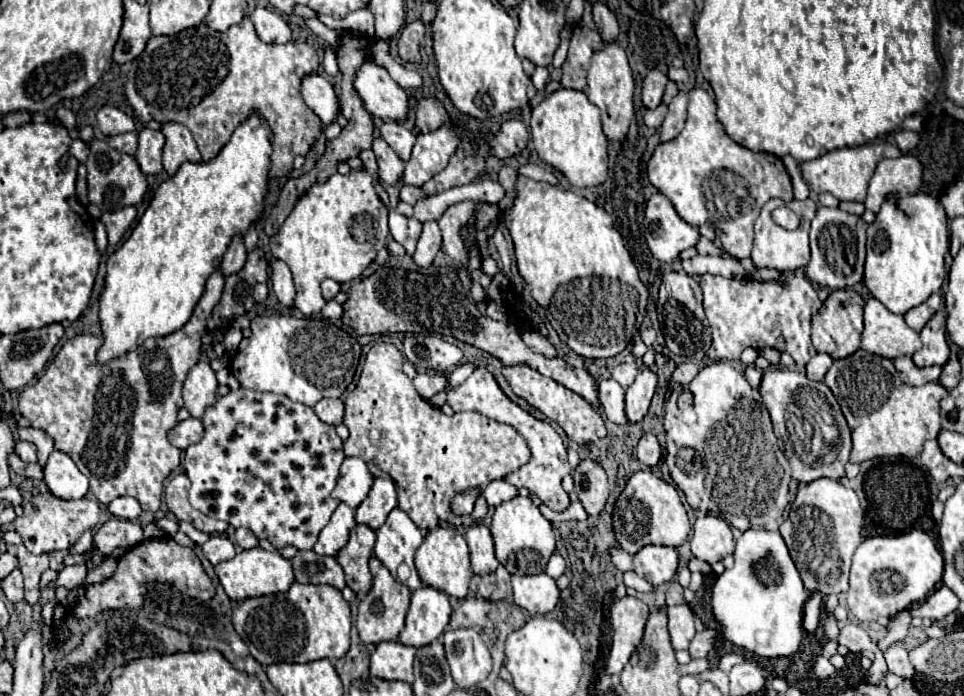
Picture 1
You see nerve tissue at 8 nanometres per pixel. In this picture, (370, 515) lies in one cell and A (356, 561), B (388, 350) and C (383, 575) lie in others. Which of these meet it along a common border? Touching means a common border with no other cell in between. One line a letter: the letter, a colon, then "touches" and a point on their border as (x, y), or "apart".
A: touches (367, 525)
B: touches (394, 486)
C: apart

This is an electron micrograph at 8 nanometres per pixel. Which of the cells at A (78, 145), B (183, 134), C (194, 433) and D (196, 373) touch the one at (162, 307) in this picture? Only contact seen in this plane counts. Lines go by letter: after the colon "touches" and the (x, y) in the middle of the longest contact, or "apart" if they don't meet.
A: apart
B: touches (183, 163)
C: apart
D: apart

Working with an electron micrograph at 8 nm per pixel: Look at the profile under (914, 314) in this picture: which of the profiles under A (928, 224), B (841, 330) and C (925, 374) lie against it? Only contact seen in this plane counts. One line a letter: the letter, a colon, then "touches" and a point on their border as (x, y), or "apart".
A: touches (921, 303)
B: apart
C: apart

